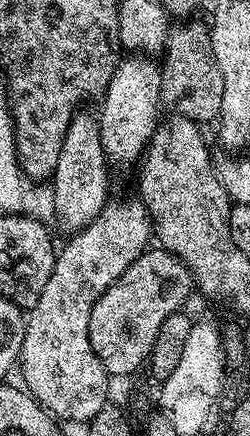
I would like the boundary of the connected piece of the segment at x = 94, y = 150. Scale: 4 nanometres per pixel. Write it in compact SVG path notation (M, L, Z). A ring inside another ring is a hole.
M93 112L75 113L68 123L60 159L56 163L56 171L52 178L54 217L67 229L67 234L73 235L79 229L88 227L88 223L106 205L106 184L110 181L109 175L106 174L106 165L108 166L108 158L102 146L102 130L98 127L97 116Z

